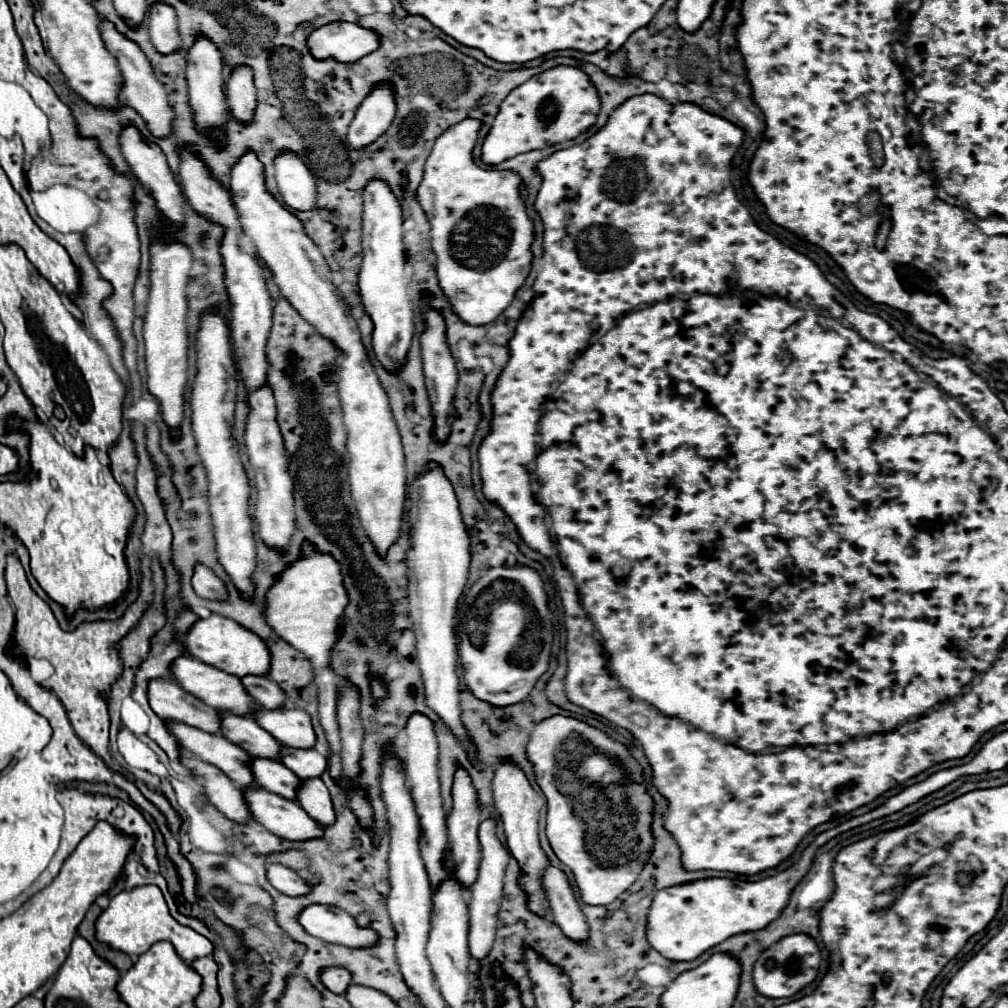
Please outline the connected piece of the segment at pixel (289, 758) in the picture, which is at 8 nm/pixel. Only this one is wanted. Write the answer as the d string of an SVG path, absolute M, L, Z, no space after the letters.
M282 746L280 758L286 768L290 768L300 780L308 780L310 776L320 776L326 770L326 756L322 756L314 748L290 748Z

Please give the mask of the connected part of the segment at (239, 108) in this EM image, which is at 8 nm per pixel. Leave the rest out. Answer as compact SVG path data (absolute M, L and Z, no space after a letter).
M248 66L234 68L226 84L226 94L232 120L248 124L254 118L256 110L256 86L252 82L252 72Z

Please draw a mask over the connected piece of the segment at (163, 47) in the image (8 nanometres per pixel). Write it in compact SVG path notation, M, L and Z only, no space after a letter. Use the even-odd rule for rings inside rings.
M154 4L152 10L148 12L148 30L154 48L160 54L172 54L182 50L180 34L178 34L178 24L176 24L176 12L172 6L166 4Z

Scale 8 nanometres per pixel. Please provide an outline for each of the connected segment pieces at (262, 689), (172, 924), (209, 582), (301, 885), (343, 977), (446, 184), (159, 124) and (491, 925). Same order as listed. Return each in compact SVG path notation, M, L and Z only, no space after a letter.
M242 676L240 682L262 708L278 708L278 704L284 702L282 690L268 676Z
M138 886L138 888L122 890L120 894L116 894L110 900L108 908L96 920L96 940L104 942L112 950L124 952L128 956L140 956L154 942L168 940L168 942L172 942L176 954L186 964L190 964L196 958L202 958L202 956L210 956L212 954L210 940L206 940L202 934L194 932L192 928L186 928L186 926L178 924L168 914L168 906L164 902L164 896L162 896L162 892L156 886Z
M204 564L194 566L192 588L198 596L208 598L208 600L222 600L222 596L226 596L224 582L210 568L206 568Z
M270 864L266 868L266 878L282 894L288 894L288 896L306 894L306 882L294 870L290 870L282 864Z
M328 966L320 970L320 982L334 994L344 994L350 980L350 972L346 972L346 968L338 968L338 966Z
M462 120L436 138L424 166L424 178L418 186L416 200L430 222L432 250L436 254L438 284L452 306L452 312L470 326L494 322L514 300L516 290L524 284L532 262L532 220L526 214L524 200L518 196L520 178L510 170L478 168L472 160L472 148L480 130L480 120Z
M100 22L100 24L102 24L102 38L106 40L106 48L110 48L110 52L114 52L114 56L118 60L118 66L122 68L122 76L126 76L126 104L130 108L134 108L144 118L144 122L146 122L152 136L168 138L174 132L172 124L174 124L176 114L174 114L172 106L168 104L166 86L156 78L148 58L138 48L138 44L130 42L126 36L116 32L114 24L106 24L106 22Z
M492 818L482 822L482 828L478 832L480 836L480 844L482 844L482 864L480 864L480 872L478 872L478 880L474 884L474 888L470 888L470 898L468 898L468 924L470 924L470 972L474 976L480 974L482 968L482 960L488 956L488 952L492 950L494 938L496 938L496 916L498 916L498 908L502 902L502 880L504 880L504 870L506 864L510 860L508 850L498 842L496 838L496 822Z

